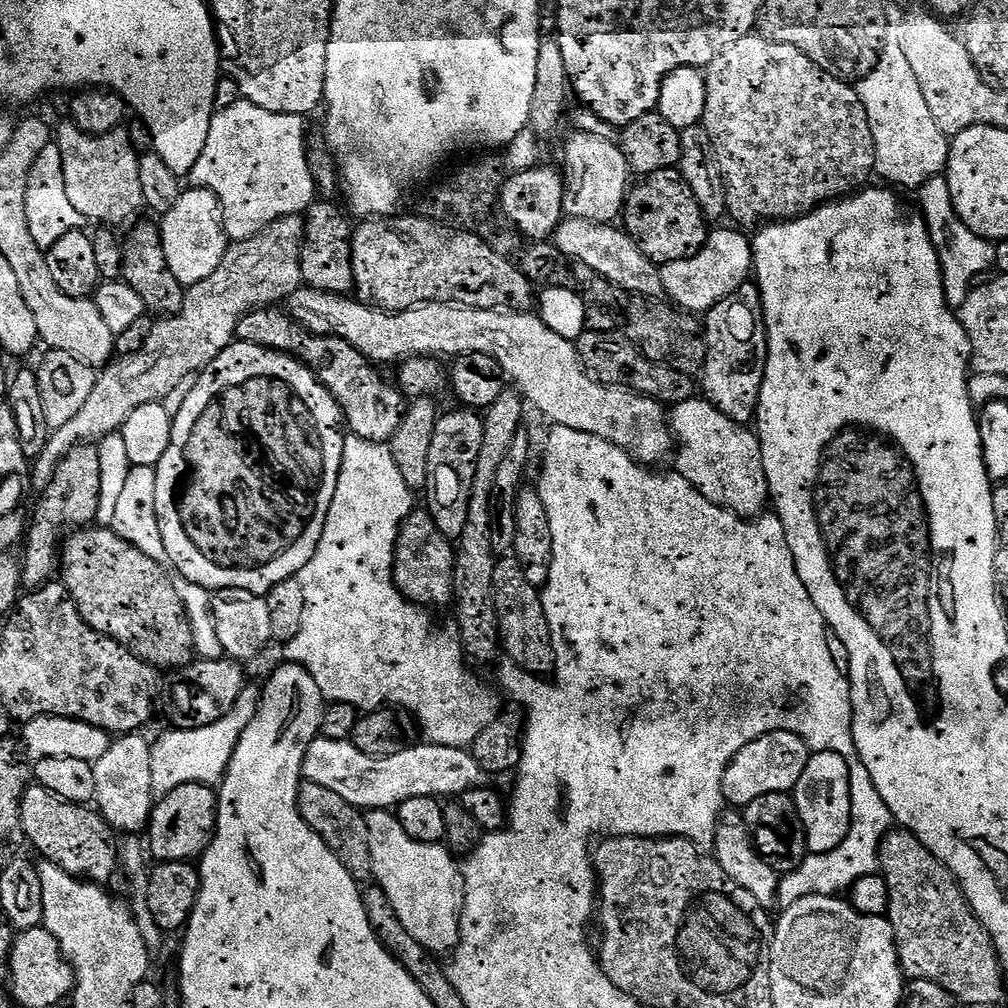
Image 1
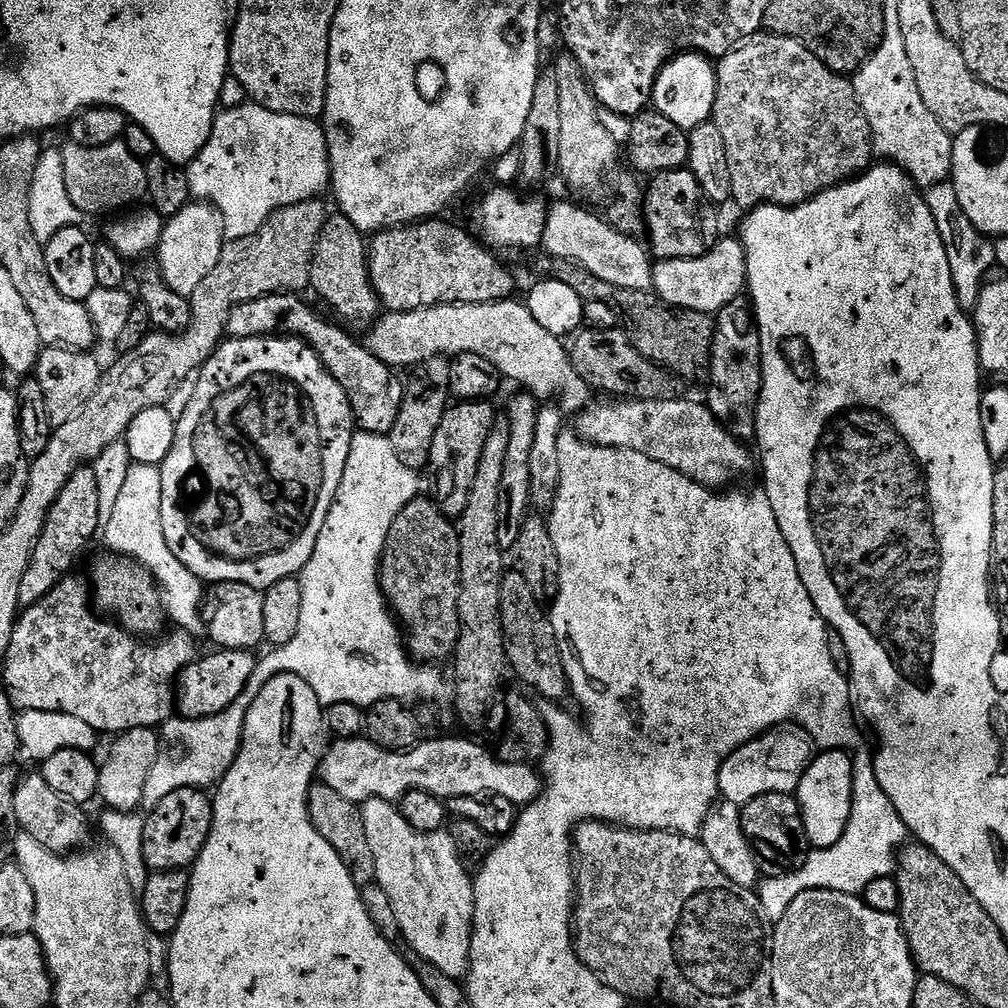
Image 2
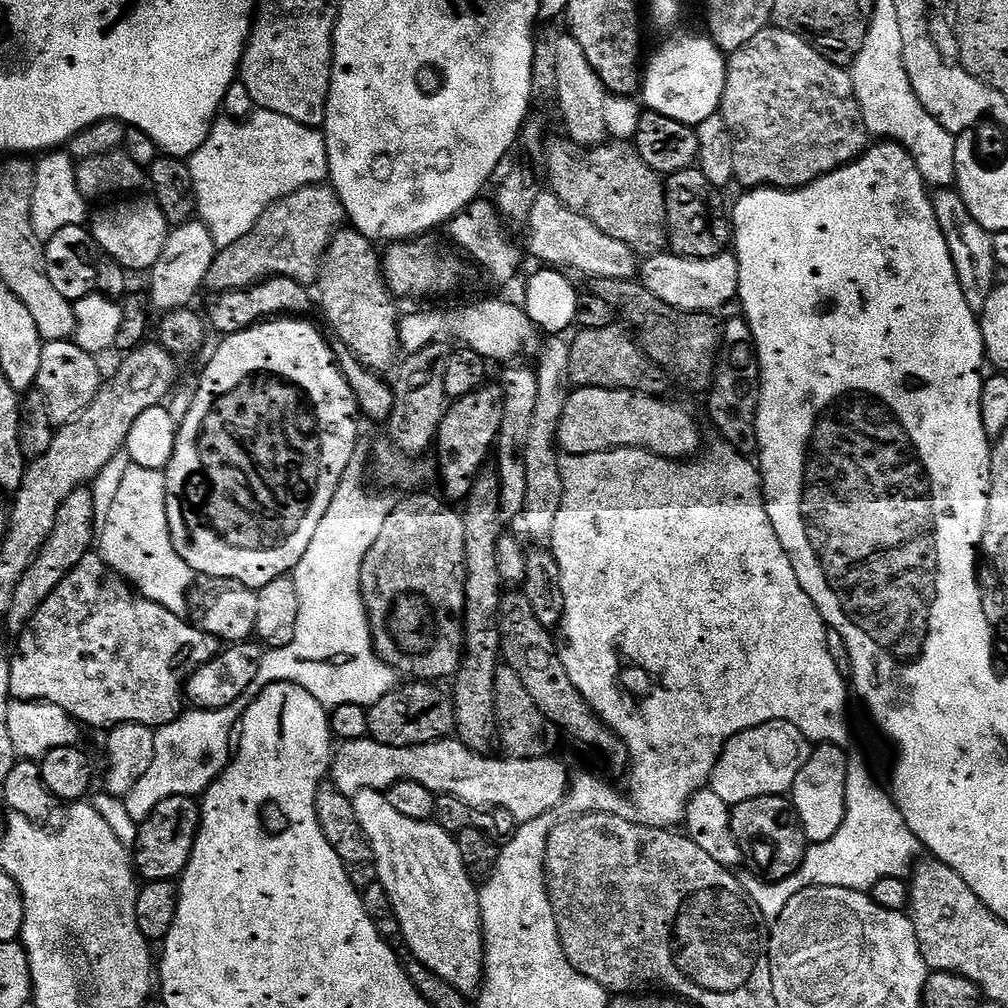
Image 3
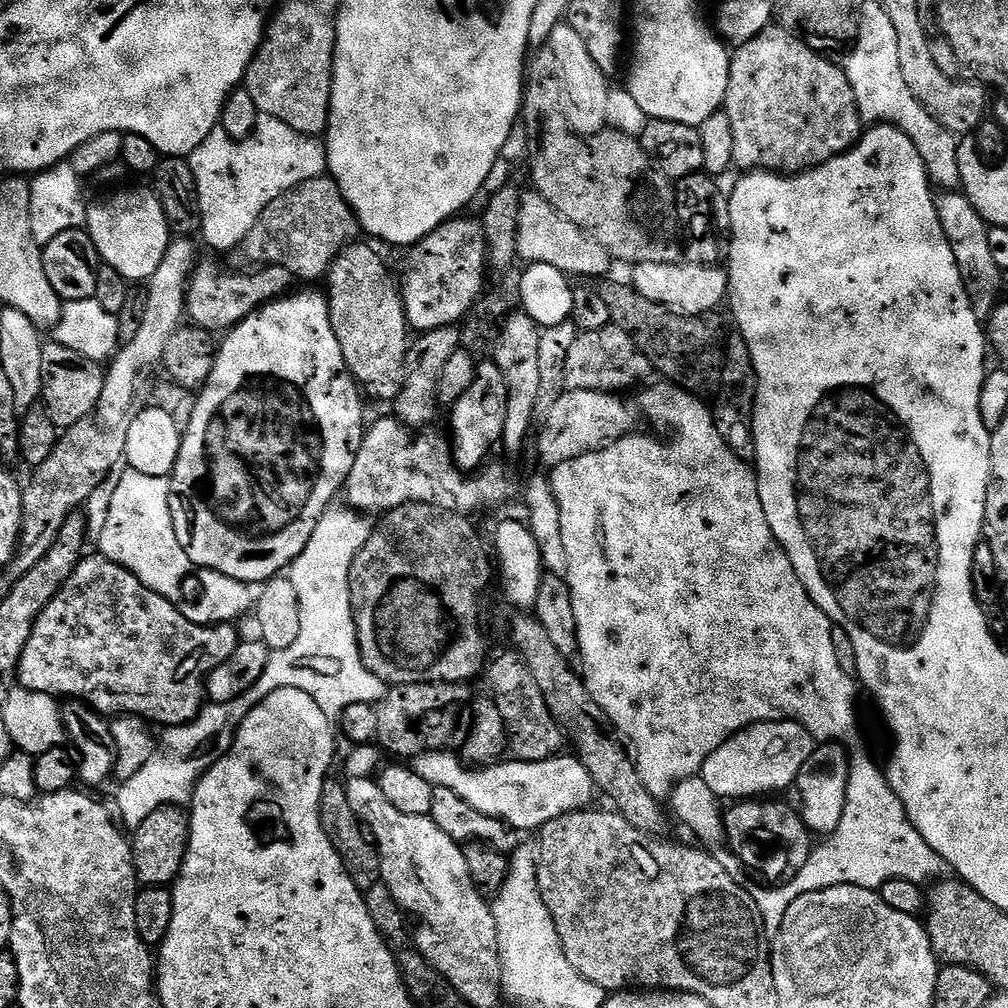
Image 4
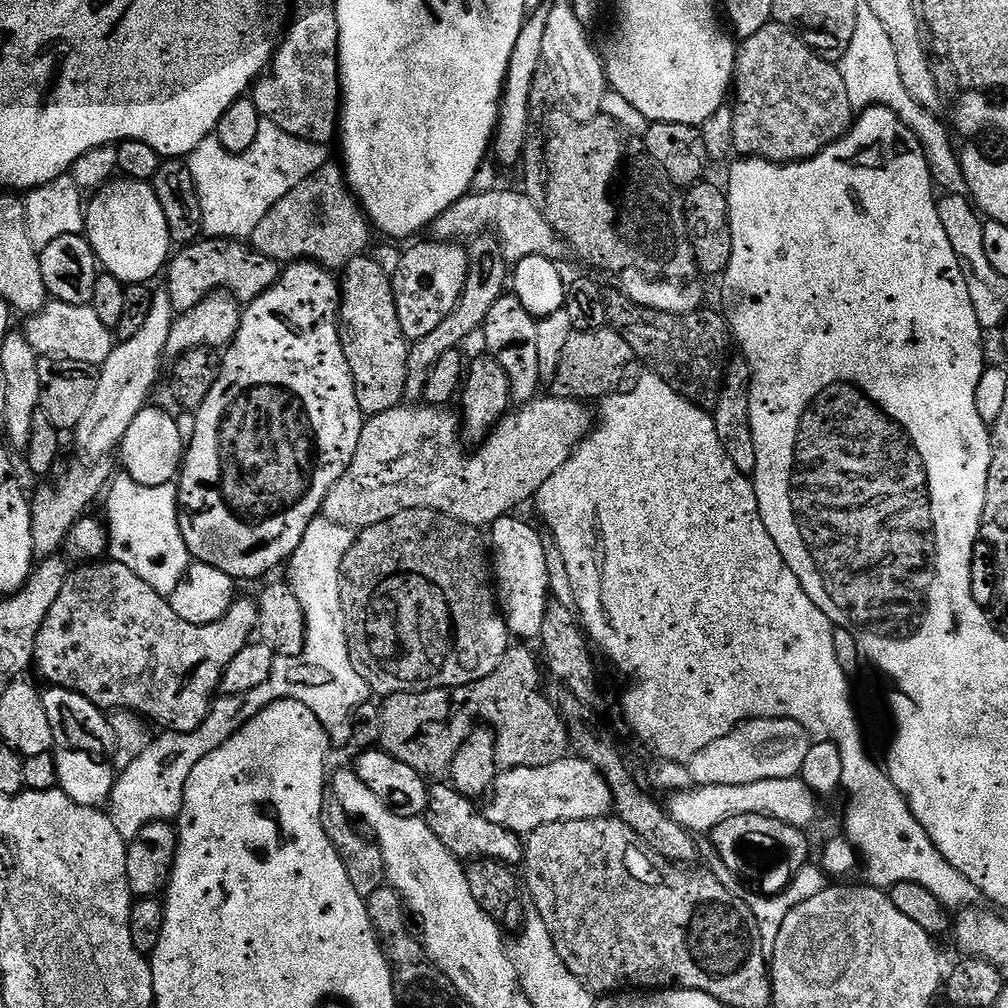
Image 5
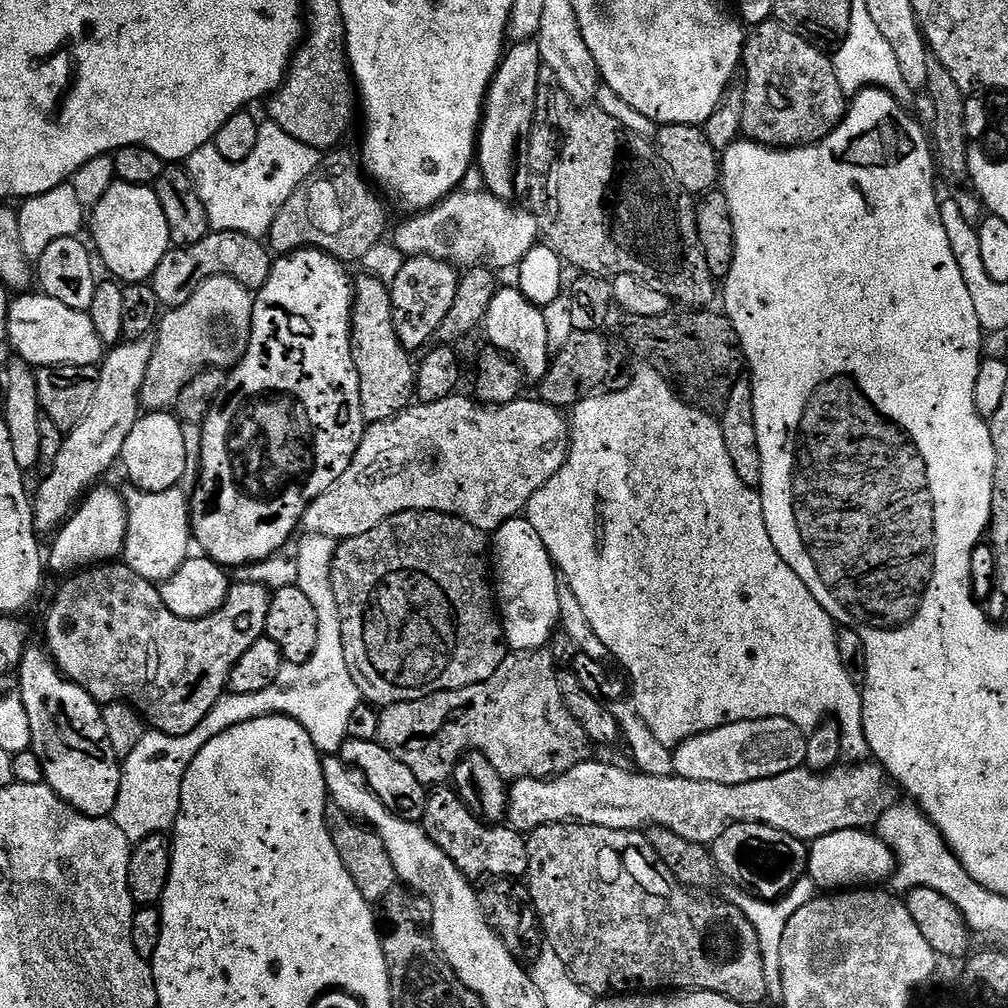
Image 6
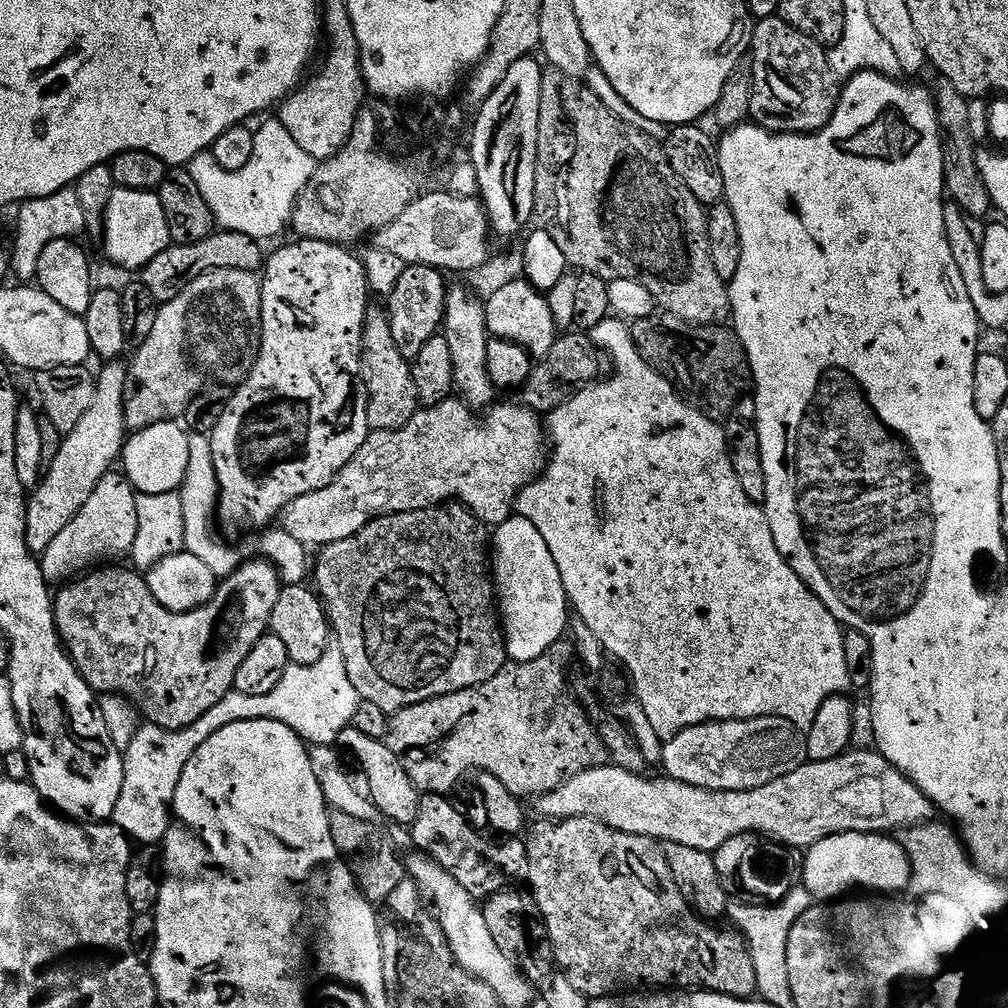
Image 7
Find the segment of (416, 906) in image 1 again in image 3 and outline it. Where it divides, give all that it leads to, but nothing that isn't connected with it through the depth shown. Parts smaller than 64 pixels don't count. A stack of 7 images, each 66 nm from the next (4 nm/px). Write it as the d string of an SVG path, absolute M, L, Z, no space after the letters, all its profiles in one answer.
M360 791L353 797L352 805L372 848L376 879L390 898L399 935L404 935L412 951L411 959L426 966L464 996L475 997L484 982L484 923L480 917L480 893L462 862L462 854L458 854L453 835L435 822L403 817L390 805L384 792Z

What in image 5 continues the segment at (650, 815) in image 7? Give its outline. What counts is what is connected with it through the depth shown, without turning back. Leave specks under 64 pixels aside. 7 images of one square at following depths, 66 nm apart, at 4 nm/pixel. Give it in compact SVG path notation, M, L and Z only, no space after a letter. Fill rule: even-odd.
M565 758L550 766L501 771L492 784L488 802L488 808L483 809L484 816L517 834L527 834L554 822L602 820L614 808L612 791L600 771L579 758ZM795 776L772 778L766 782L752 782L742 786L710 786L701 784L691 790L673 791L666 800L668 812L688 832L711 834L726 818L738 818L738 814L762 814L778 818L795 828L811 829L816 820L818 797L806 786L806 782Z

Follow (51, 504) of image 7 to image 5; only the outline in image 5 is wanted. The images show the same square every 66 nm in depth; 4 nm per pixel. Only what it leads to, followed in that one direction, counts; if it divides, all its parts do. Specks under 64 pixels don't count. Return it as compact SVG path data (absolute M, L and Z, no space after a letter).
M157 291L152 297L150 314L147 315L142 330L138 330L134 338L120 340L113 347L110 358L99 365L98 390L90 401L82 422L78 422L74 429L76 444L86 455L96 456L92 458L108 458L111 452L113 455L123 442L126 430L130 430L130 422L134 422L134 418L138 418L140 411L149 403L148 395L160 372L160 359L165 359L168 350L173 319L172 303L167 291Z

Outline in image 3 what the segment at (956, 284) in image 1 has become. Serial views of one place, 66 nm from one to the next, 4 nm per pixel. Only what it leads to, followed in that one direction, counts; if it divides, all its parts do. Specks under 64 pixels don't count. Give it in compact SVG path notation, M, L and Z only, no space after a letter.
M940 190L932 196L934 214L938 218L938 226L942 226L942 234L946 238L946 246L950 246L950 258L954 262L954 270L958 274L958 282L962 286L962 295L966 298L966 306L977 314L984 311L992 289L997 283L998 265L994 258L992 245L993 233L987 232L966 210L966 202L962 202L959 192Z

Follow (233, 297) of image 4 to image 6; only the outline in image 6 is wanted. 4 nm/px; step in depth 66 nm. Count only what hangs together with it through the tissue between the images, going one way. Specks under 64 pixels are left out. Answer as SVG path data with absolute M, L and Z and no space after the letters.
M209 231L208 236L202 238L202 242L194 242L194 246L169 248L162 262L158 262L158 270L154 270L150 283L154 294L158 294L158 302L165 309L177 308L190 298L202 281L211 276L229 276L242 282L242 286L259 290L268 281L273 259L273 253L255 236Z

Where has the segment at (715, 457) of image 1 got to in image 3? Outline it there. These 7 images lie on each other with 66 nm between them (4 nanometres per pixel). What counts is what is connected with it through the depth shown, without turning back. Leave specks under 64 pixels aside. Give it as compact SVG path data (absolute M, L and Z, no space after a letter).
M576 388L570 392L558 422L559 451L564 456L585 456L615 448L641 448L667 460L695 457L700 448L700 428L695 418L686 409L666 401L617 388Z

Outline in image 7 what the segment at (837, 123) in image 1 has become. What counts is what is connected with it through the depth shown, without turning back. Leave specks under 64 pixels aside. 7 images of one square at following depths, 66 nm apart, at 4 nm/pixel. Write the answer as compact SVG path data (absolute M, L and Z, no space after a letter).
M779 15L765 16L752 29L750 59L754 74L750 110L751 119L755 123L777 134L811 134L828 125L836 104L840 101L842 80L830 66L825 45L802 34L797 28L781 20Z

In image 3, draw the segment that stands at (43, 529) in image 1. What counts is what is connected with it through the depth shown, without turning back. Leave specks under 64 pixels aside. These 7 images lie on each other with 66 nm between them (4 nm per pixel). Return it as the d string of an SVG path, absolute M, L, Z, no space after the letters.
M87 487L79 488L66 498L62 510L58 510L54 530L50 530L50 538L46 538L42 546L40 557L32 563L30 570L26 570L26 574L22 574L22 582L18 582L18 590L14 590L14 602L10 602L6 621L6 627L13 634L19 634L28 627L38 606L54 594L58 582L62 582L62 578L66 578L66 574L70 574L70 570L74 570L74 566L78 566L82 558L93 551L98 540L98 512L96 516L96 500L88 491Z

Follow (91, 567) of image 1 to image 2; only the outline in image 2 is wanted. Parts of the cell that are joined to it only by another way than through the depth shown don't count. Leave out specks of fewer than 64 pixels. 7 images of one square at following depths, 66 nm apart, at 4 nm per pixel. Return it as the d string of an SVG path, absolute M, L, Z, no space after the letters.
M104 554L101 560L93 562L92 580L90 579L90 596L94 601L95 607L101 613L109 612L109 614L104 614L107 614L120 627L125 628L125 630L137 638L156 638L165 631L163 628L164 624L166 625L166 613L156 579L142 565L136 563L134 560L128 559L127 556Z

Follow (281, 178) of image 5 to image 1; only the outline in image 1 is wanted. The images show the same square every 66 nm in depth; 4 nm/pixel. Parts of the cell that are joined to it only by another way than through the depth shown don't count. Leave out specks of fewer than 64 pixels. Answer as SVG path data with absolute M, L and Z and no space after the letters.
M238 99L230 106L219 109L212 114L210 134L206 134L206 146L202 150L202 158L194 162L194 170L190 180L195 187L205 188L211 192L219 189L220 180L228 184L232 180L232 164L240 160L240 177L236 184L240 192L248 196L252 192L252 179L255 178L256 156L260 159L260 168L268 180L276 180L280 172L292 184L304 184L304 200L228 200L222 190L216 192L218 202L224 215L224 229L229 241L249 240L254 238L270 222L278 222L278 218L298 216L307 213L309 207L318 199L316 180L312 177L312 167L308 161L308 132L304 129L305 117L290 114L274 114L270 110L262 110L262 106L254 106L254 102Z

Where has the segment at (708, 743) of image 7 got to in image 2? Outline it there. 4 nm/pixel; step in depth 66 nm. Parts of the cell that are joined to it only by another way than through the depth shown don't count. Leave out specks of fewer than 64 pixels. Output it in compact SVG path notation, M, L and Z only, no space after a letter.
M781 726L765 732L724 759L720 771L720 796L725 801L743 806L762 794L795 793L802 774L814 759L812 748L814 744L808 733L795 727Z

